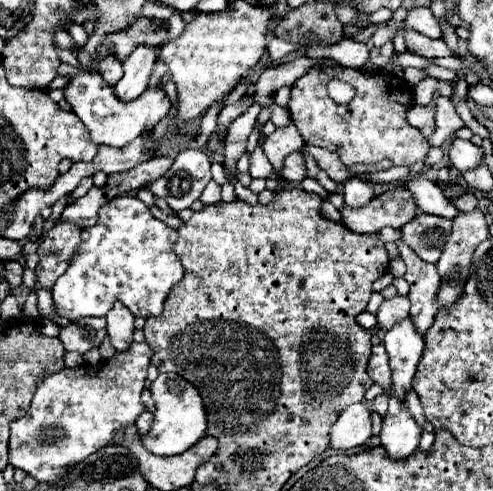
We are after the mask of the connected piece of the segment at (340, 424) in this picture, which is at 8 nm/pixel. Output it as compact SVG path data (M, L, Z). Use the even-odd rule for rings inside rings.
M354 403L342 409L330 433L332 449L352 449L364 445L372 437L370 409L364 403Z

